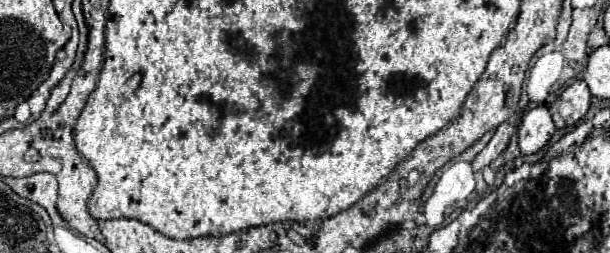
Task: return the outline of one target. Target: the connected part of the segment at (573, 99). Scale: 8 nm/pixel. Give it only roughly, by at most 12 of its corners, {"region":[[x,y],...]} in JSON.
{"region":[[575,80],[549,106],[557,128],[577,124],[589,110],[591,92]]}

